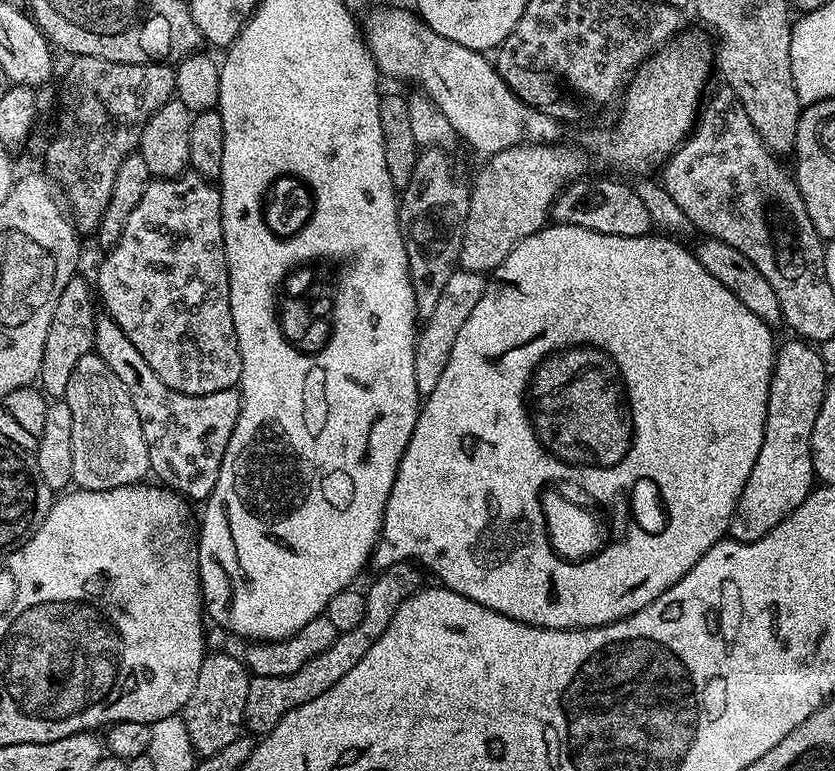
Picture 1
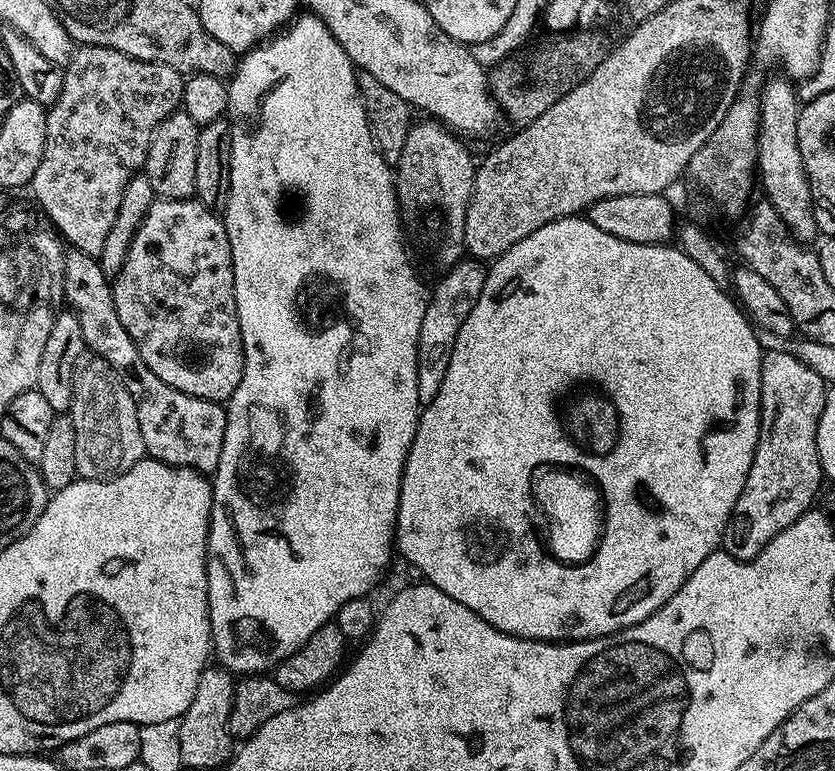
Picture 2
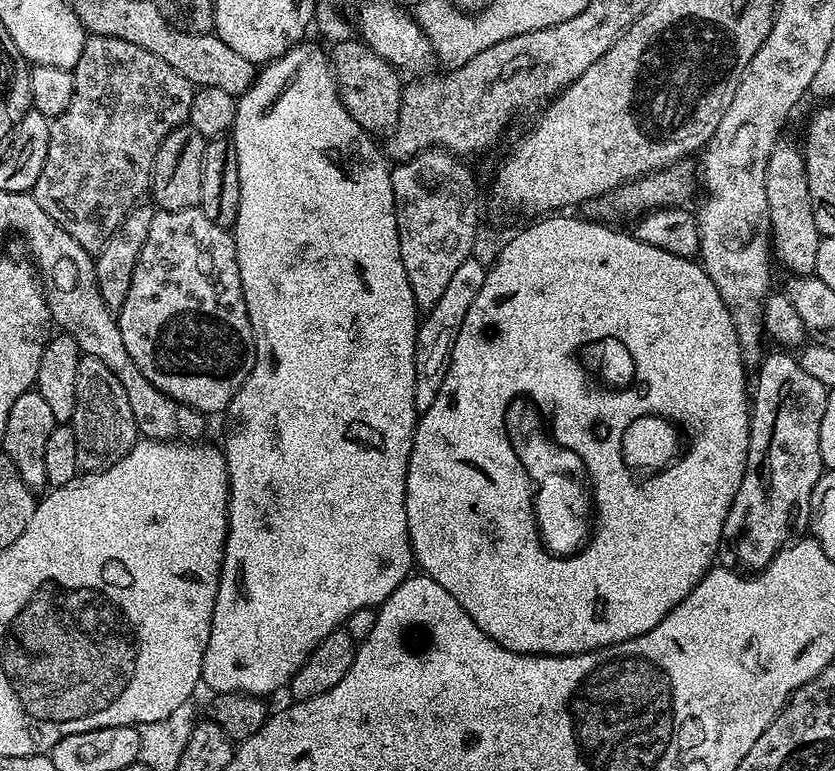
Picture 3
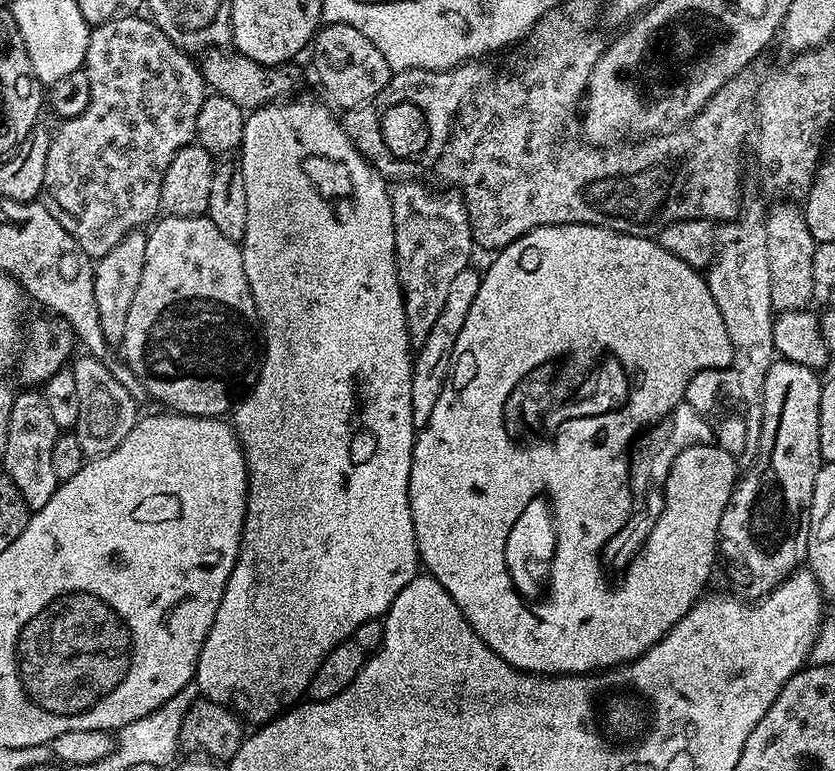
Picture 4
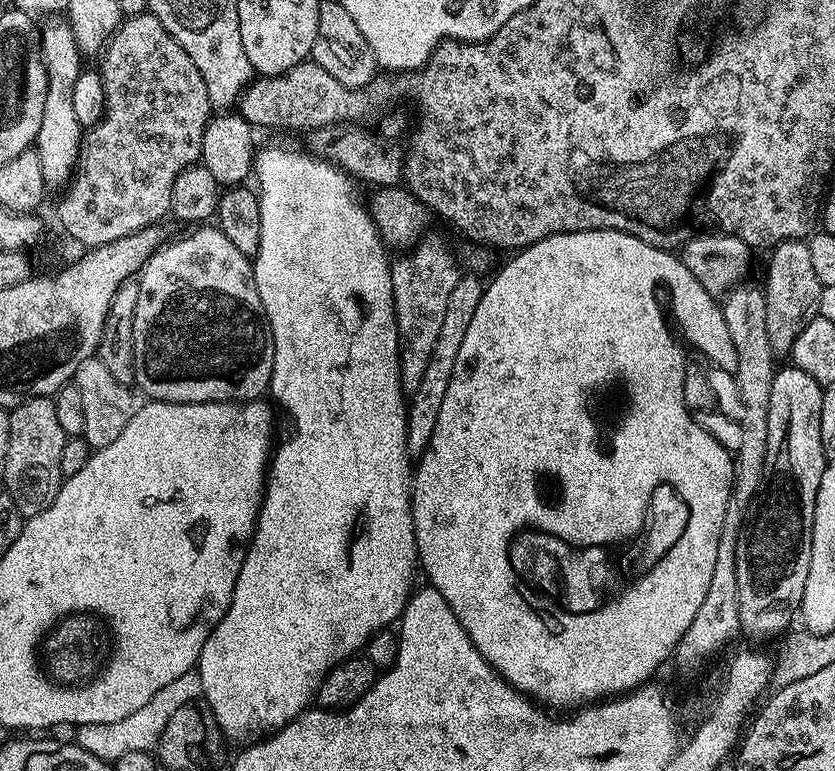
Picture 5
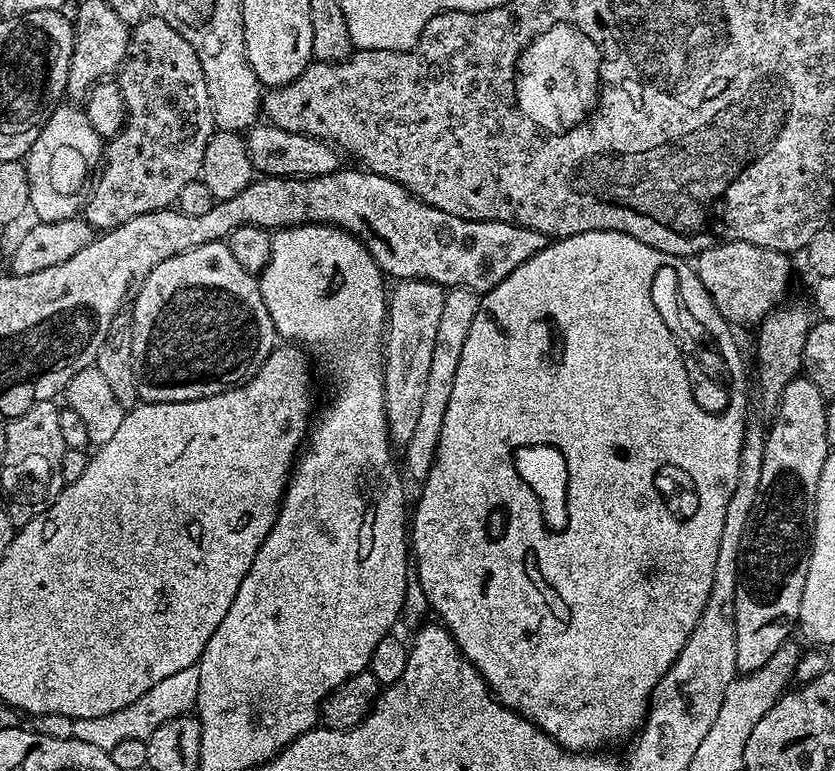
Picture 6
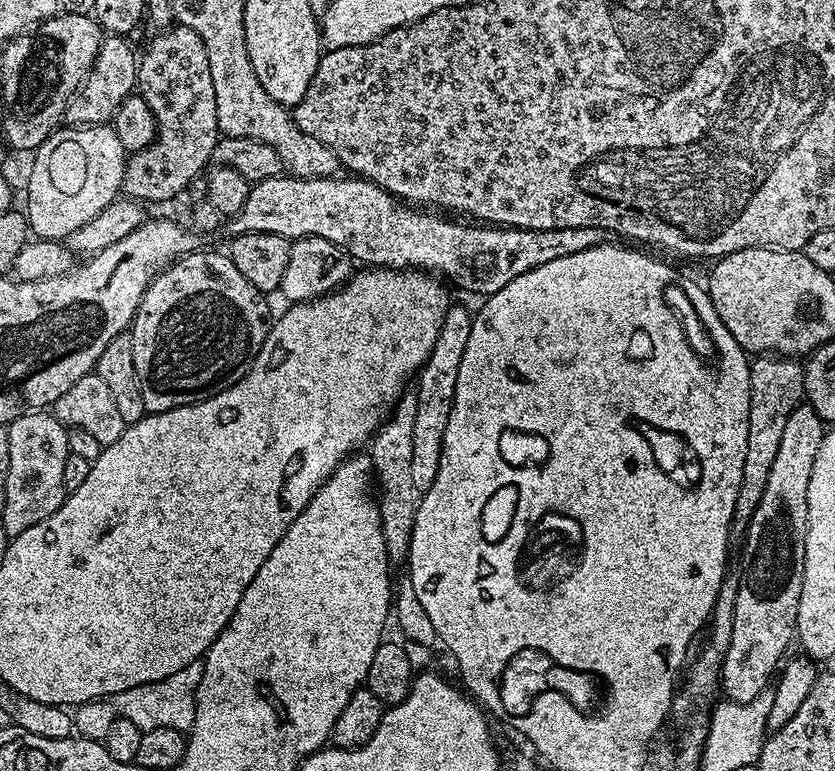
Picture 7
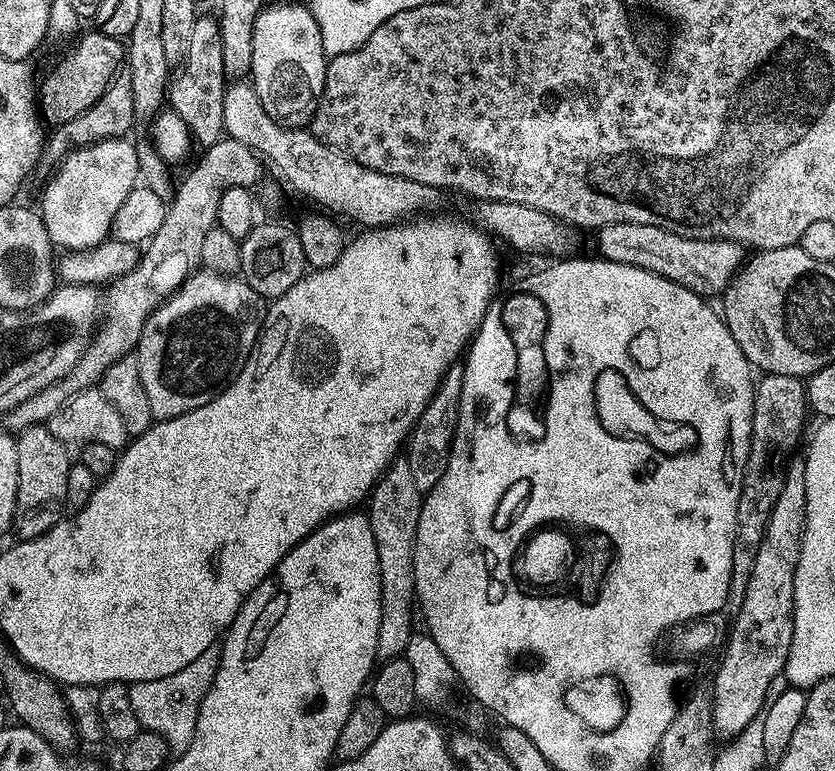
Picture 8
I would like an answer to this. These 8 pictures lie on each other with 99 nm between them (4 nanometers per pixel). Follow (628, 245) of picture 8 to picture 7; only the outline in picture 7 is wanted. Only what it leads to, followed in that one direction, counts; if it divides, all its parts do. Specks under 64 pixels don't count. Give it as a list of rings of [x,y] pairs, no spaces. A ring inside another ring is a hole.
[[[281,174],[274,178],[266,178],[265,180],[255,181],[248,189],[248,197],[246,198],[246,206],[242,206],[242,210],[238,210],[234,215],[227,217],[226,228],[228,224],[229,237],[241,236],[247,232],[265,232],[266,234],[278,234],[284,236],[293,242],[306,238],[307,236],[317,236],[318,238],[326,238],[326,242],[334,242],[334,246],[343,248],[353,261],[362,263],[364,266],[374,268],[395,268],[397,270],[419,270],[429,274],[435,274],[437,277],[443,278],[445,281],[453,280],[460,288],[465,288],[468,292],[477,292],[480,298],[487,298],[495,294],[498,290],[502,290],[502,286],[506,286],[510,282],[514,282],[514,278],[518,278],[522,274],[526,274],[530,270],[534,270],[538,266],[546,266],[546,262],[555,262],[557,258],[566,258],[569,254],[580,254],[582,250],[590,250],[594,246],[605,243],[606,233],[603,228],[595,228],[594,226],[570,226],[569,228],[555,228],[554,230],[530,230],[529,228],[509,228],[507,226],[472,226],[476,228],[467,228],[464,224],[459,224],[459,219],[449,218],[444,214],[437,214],[432,210],[421,210],[419,207],[413,206],[411,203],[405,202],[397,197],[392,196],[384,188],[379,188],[374,182],[365,180],[355,174],[337,174],[327,176],[326,178],[302,178],[301,176],[293,176],[291,174]]]

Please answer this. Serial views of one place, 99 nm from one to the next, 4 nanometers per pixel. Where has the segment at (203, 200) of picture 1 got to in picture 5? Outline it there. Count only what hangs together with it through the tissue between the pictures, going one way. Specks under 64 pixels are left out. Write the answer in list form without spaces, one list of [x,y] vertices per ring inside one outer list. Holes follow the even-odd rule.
[[[200,226],[189,236],[181,240],[165,242],[149,260],[144,262],[143,268],[138,273],[140,293],[138,306],[134,310],[134,374],[136,375],[135,387],[140,387],[145,392],[145,397],[153,400],[165,400],[175,404],[201,404],[202,402],[222,402],[231,404],[245,400],[261,399],[269,391],[274,370],[274,342],[268,319],[262,306],[262,298],[258,298],[258,290],[252,273],[252,260],[242,254],[231,244],[230,238],[220,232],[216,226]]]

